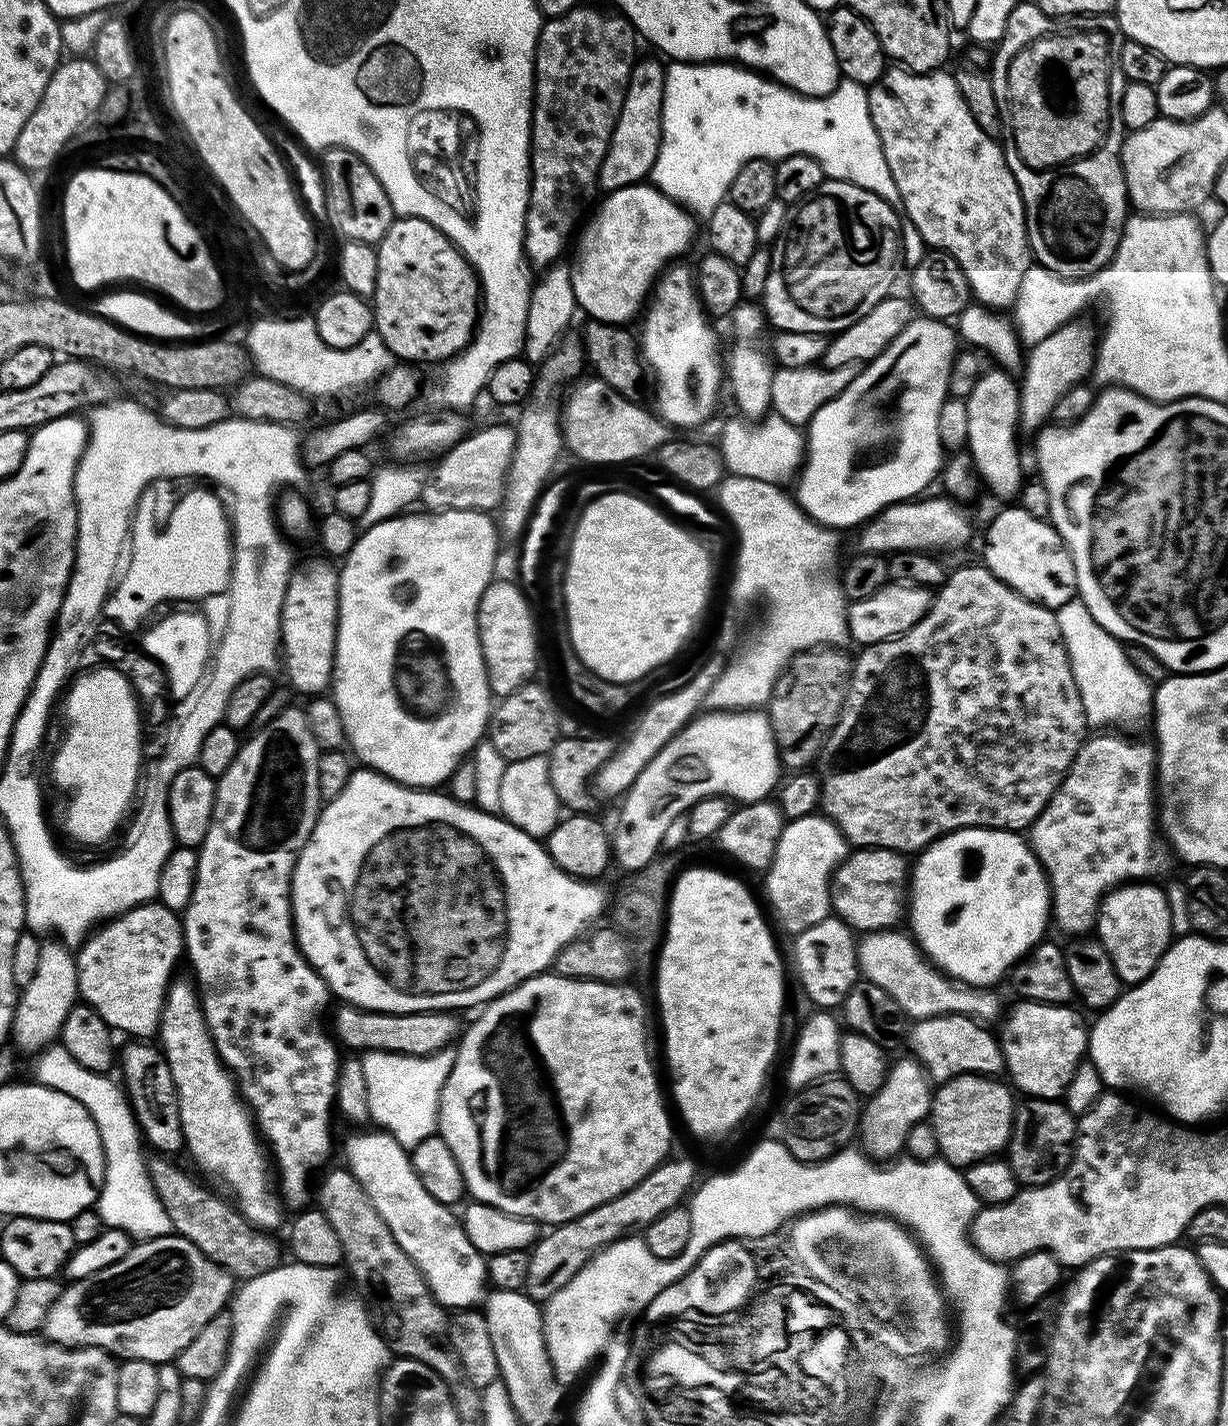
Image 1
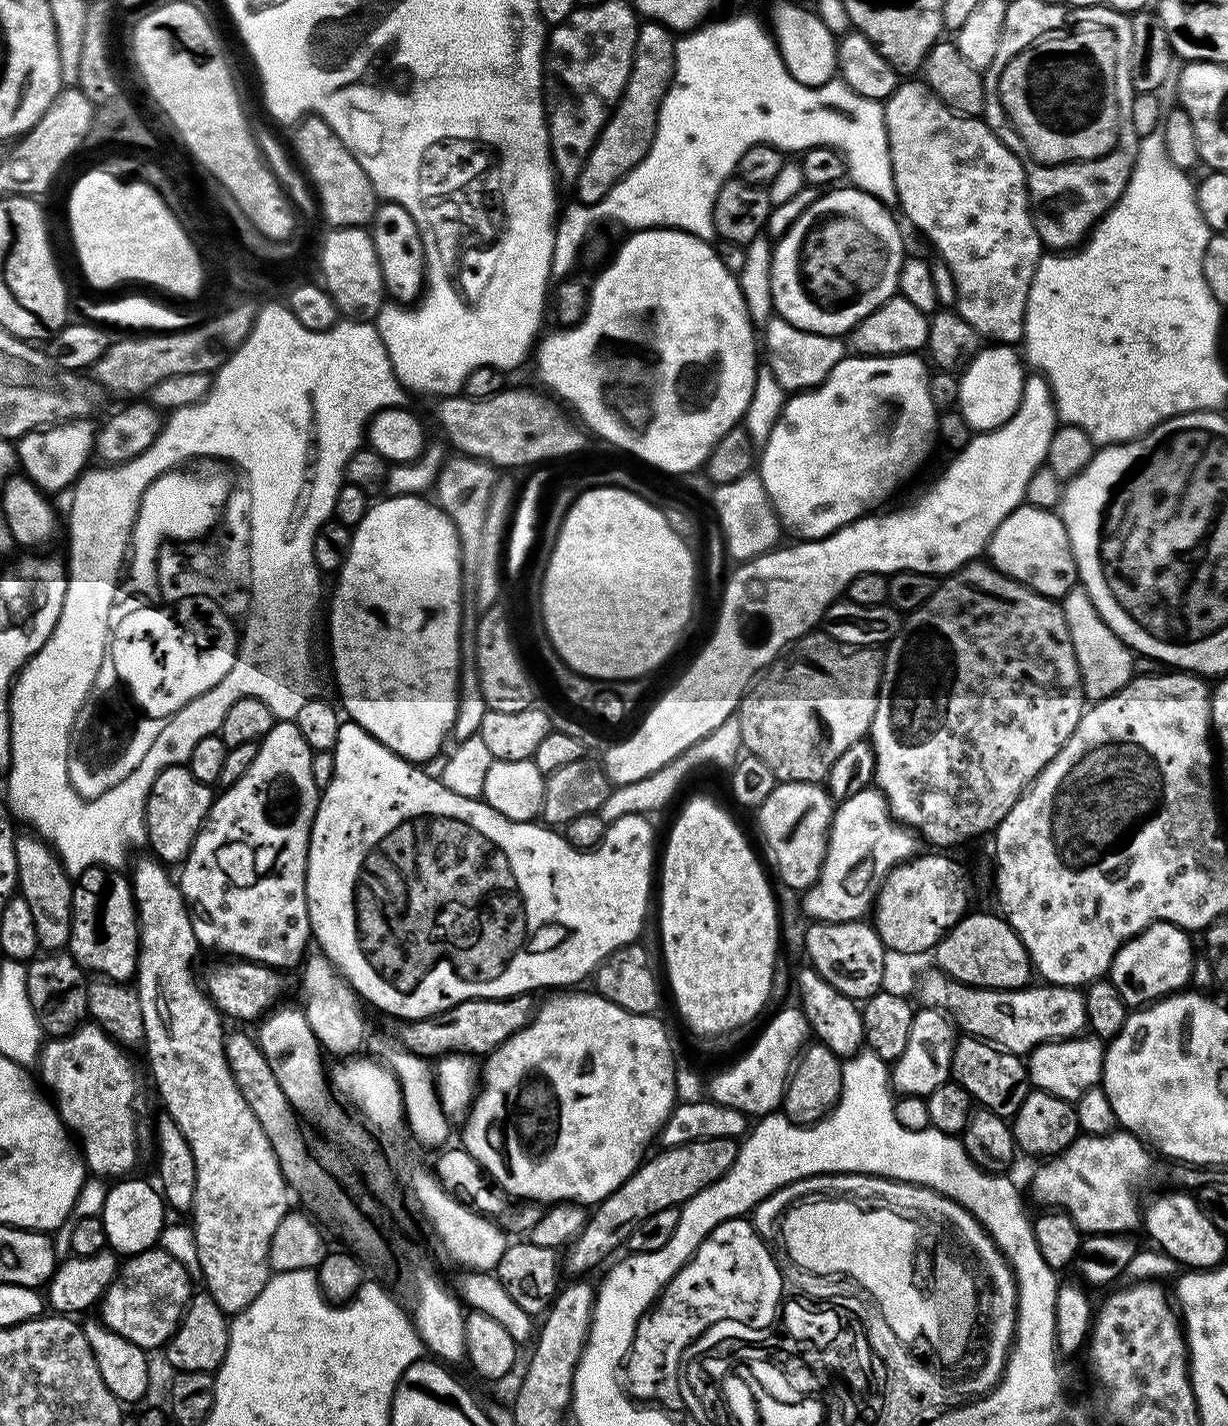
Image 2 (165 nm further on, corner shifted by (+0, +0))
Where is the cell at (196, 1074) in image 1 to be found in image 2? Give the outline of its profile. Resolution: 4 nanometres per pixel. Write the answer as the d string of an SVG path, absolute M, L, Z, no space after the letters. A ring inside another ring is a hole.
M145 854L133 866L132 872L130 871L132 899L136 901L136 910L140 922L140 953L138 954L138 962L136 963L134 987L137 992L138 1001L142 1006L142 1022L145 1024L145 1036L142 1044L144 1048L148 1047L148 1068L152 1071L152 1080L156 1083L157 1090L160 1091L160 1100L164 1103L163 1111L171 1116L172 1121L180 1127L182 1134L186 1138L186 1142L190 1146L190 1150L194 1154L196 1193L193 1196L191 1211L193 1213L196 1212L194 1231L198 1246L198 1268L199 1271L204 1271L204 1280L208 1283L208 1288L206 1288L207 1295L211 1296L214 1303L220 1307L221 1312L235 1314L241 1312L246 1306L250 1306L250 1302L254 1302L254 1298L258 1298L258 1294L262 1294L264 1285L268 1282L270 1275L270 1269L268 1269L270 1267L268 1258L270 1242L274 1238L274 1230L278 1230L278 1222L282 1222L282 1218L286 1218L286 1214L293 1211L294 1193L289 1184L284 1180L284 1175L280 1169L278 1158L272 1149L270 1138L264 1133L264 1127L261 1126L260 1119L255 1116L254 1110L248 1104L247 1099L243 1097L242 1090L236 1085L234 1074L231 1073L225 1052L226 1031L224 1032L225 1021L222 1019L222 1013L219 1012L207 992L204 991L197 973L196 976L192 973L192 959L195 958L196 952L198 953L198 945L196 935L194 934L190 909L184 896L180 893L177 881L173 877L171 880L168 877L167 871L169 872L169 869L151 854Z

